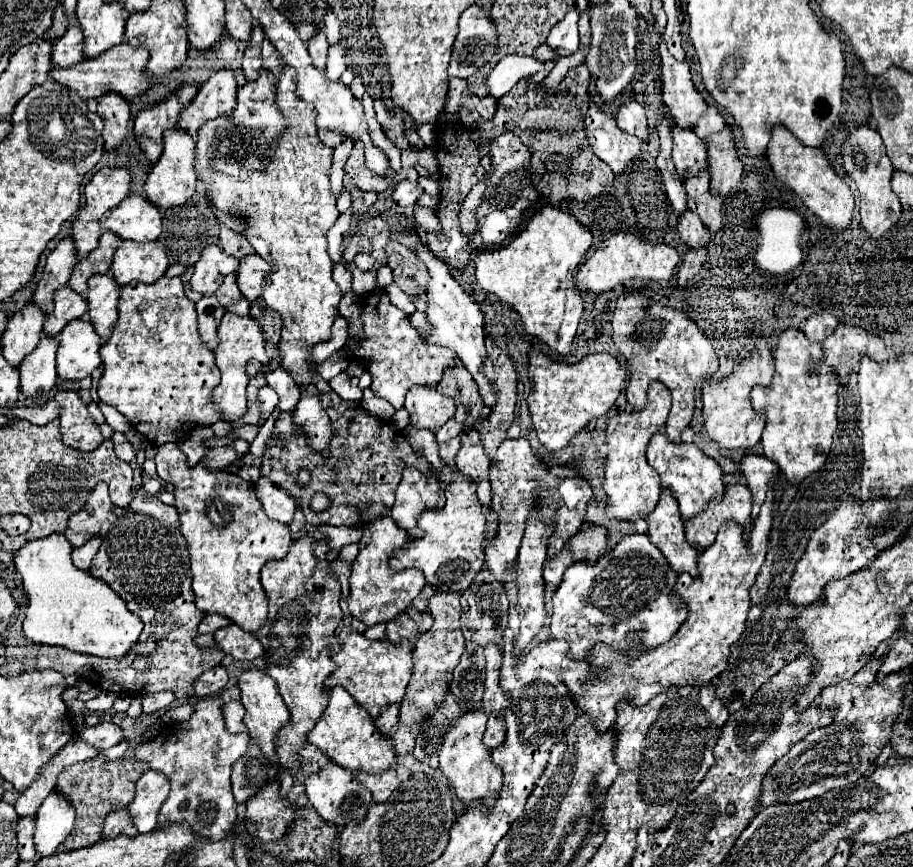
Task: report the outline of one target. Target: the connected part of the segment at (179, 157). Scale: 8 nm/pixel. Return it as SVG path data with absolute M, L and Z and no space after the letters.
M177 126L171 130L165 130L163 154L161 154L159 162L153 166L153 170L145 182L145 194L155 206L159 206L163 210L171 208L171 206L181 206L195 194L197 178L195 178L195 170L193 170L193 150L195 150L195 140L187 130L181 130Z

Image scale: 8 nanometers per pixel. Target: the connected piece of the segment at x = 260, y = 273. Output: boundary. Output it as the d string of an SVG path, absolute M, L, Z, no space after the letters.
M249 254L249 256L239 258L239 268L235 272L237 286L249 302L259 298L261 282L269 270L271 266L259 254Z

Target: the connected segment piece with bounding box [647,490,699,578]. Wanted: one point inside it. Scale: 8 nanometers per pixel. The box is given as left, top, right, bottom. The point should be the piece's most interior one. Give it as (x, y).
(666, 530)

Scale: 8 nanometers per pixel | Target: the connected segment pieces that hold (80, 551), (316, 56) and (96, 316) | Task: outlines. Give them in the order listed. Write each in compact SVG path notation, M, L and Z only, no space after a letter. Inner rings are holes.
M99 536L89 538L89 542L85 542L83 546L79 546L79 548L73 550L73 564L77 568L81 568L81 570L89 570L89 564L91 564L93 556L97 554L99 546L101 546L101 538Z
M319 32L317 38L313 38L313 42L307 44L307 48L309 48L309 56L313 60L313 66L317 70L325 70L325 60L327 60L327 50L329 50L325 34Z
M93 274L87 284L89 284L89 288L87 288L89 320L95 328L95 332L105 342L117 322L119 286L117 286L115 278L111 278L109 274Z

